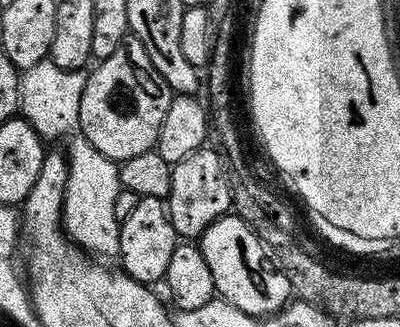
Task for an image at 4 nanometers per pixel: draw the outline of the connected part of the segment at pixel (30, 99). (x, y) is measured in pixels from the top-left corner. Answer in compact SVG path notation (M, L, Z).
M46 59L42 62L38 62L38 66L30 66L29 68L23 69L18 76L18 112L23 119L28 121L28 124L34 129L39 136L41 136L45 141L51 142L51 140L60 140L63 136L76 135L72 141L69 142L68 148L66 147L66 155L68 158L68 185L64 191L64 207L62 209L62 227L68 234L68 239L72 241L73 244L80 245L85 252L89 254L95 254L100 258L108 258L104 256L115 257L120 251L120 221L114 218L114 202L118 198L120 193L120 170L117 161L107 160L105 156L101 154L98 150L94 150L94 146L89 140L84 137L83 134L77 134L80 126L80 103L82 102L82 90L86 86L88 81L87 75L81 69L78 68L63 68L58 66L52 59Z

